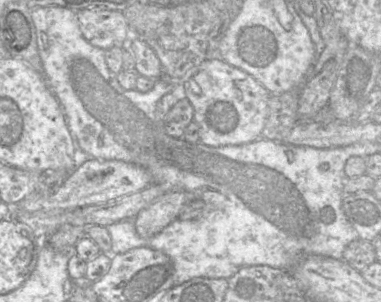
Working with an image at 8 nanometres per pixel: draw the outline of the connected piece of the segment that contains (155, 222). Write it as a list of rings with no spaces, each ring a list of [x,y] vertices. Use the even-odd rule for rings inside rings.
[[[172,191],[142,209],[134,219],[135,230],[142,238],[150,238],[161,232],[178,218],[181,208],[194,200],[185,191]]]

